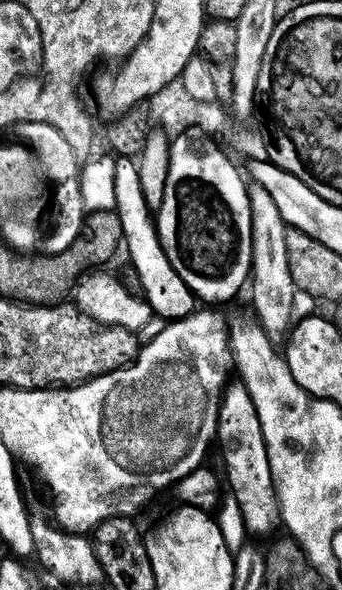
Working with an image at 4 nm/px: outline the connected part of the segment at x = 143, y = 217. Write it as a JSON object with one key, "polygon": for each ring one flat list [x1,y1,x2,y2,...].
{"polygon":[[121,157,117,159,116,201,117,212,121,216,124,227,125,249,131,252,131,261,135,264,136,271,139,272,139,281,143,284,144,291,142,290,142,292,145,294,145,300,159,315,175,313,178,309,185,308,187,301,183,297,192,296,192,286,189,284,188,278,177,268,176,262,169,259,169,255,159,242,159,231,151,206,145,199,138,162,134,158]]}

